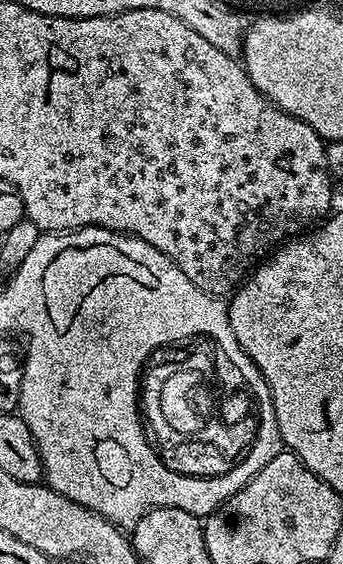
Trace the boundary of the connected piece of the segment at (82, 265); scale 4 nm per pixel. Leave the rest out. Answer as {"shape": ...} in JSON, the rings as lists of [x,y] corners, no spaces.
{"shape":[[[92,227],[71,231],[71,241],[75,241],[79,249],[63,253],[63,257],[51,265],[51,273],[46,276],[46,290],[51,297],[59,297],[59,301],[67,297],[67,321],[75,321],[79,329],[87,329],[87,361],[91,361],[91,377],[87,377],[87,385],[47,385],[47,342],[28,340],[17,408],[18,415],[27,424],[41,450],[46,484],[70,501],[101,514],[124,531],[134,530],[135,524],[151,509],[180,509],[192,513],[194,517],[206,518],[237,490],[244,489],[257,471],[261,471],[269,459],[281,452],[279,428],[275,422],[269,387],[250,357],[237,356],[239,370],[255,390],[261,408],[260,443],[252,450],[249,463],[239,465],[235,473],[217,475],[213,479],[170,473],[166,463],[153,455],[149,440],[141,435],[142,427],[137,423],[134,410],[137,366],[141,359],[149,357],[151,345],[159,347],[162,341],[169,341],[170,337],[185,337],[186,333],[212,334],[218,342],[234,346],[235,336],[229,323],[227,305],[220,298],[197,288],[164,253],[140,237]]]}

